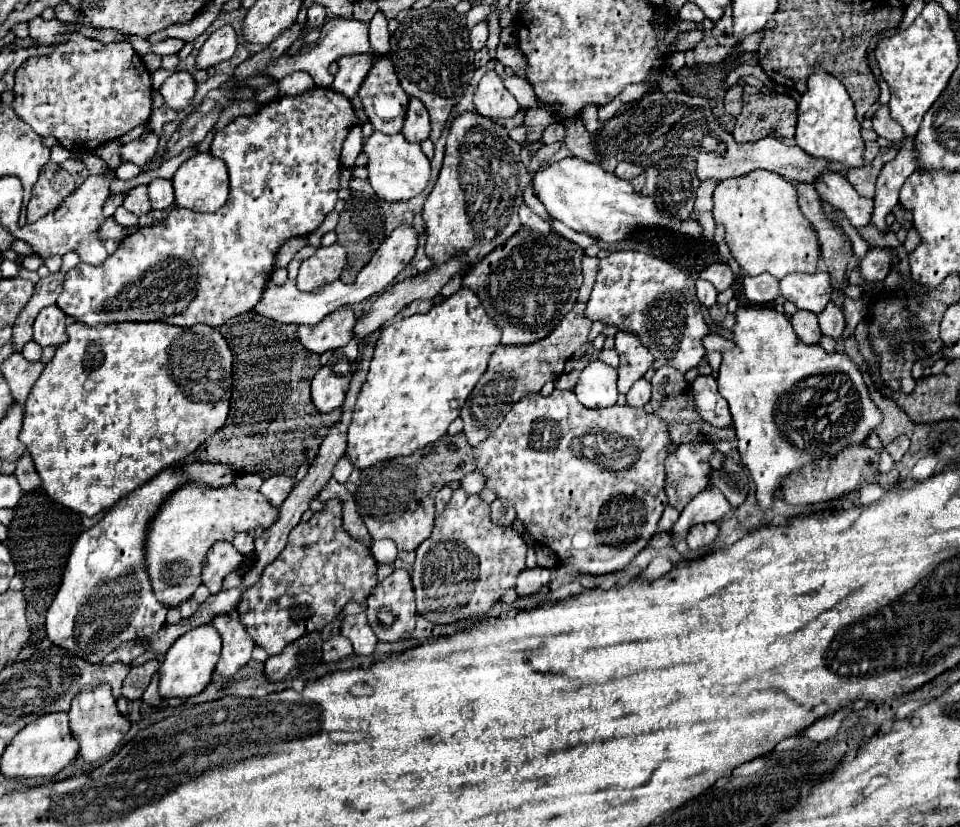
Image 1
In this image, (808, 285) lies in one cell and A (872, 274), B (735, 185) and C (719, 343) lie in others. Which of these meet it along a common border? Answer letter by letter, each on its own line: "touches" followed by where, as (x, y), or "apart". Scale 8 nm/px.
A: apart
B: touches (798, 273)
C: apart

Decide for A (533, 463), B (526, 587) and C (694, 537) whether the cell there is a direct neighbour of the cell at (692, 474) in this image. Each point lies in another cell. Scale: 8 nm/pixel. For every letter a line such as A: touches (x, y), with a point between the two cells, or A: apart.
A: touches (665, 475)
B: apart
C: apart

